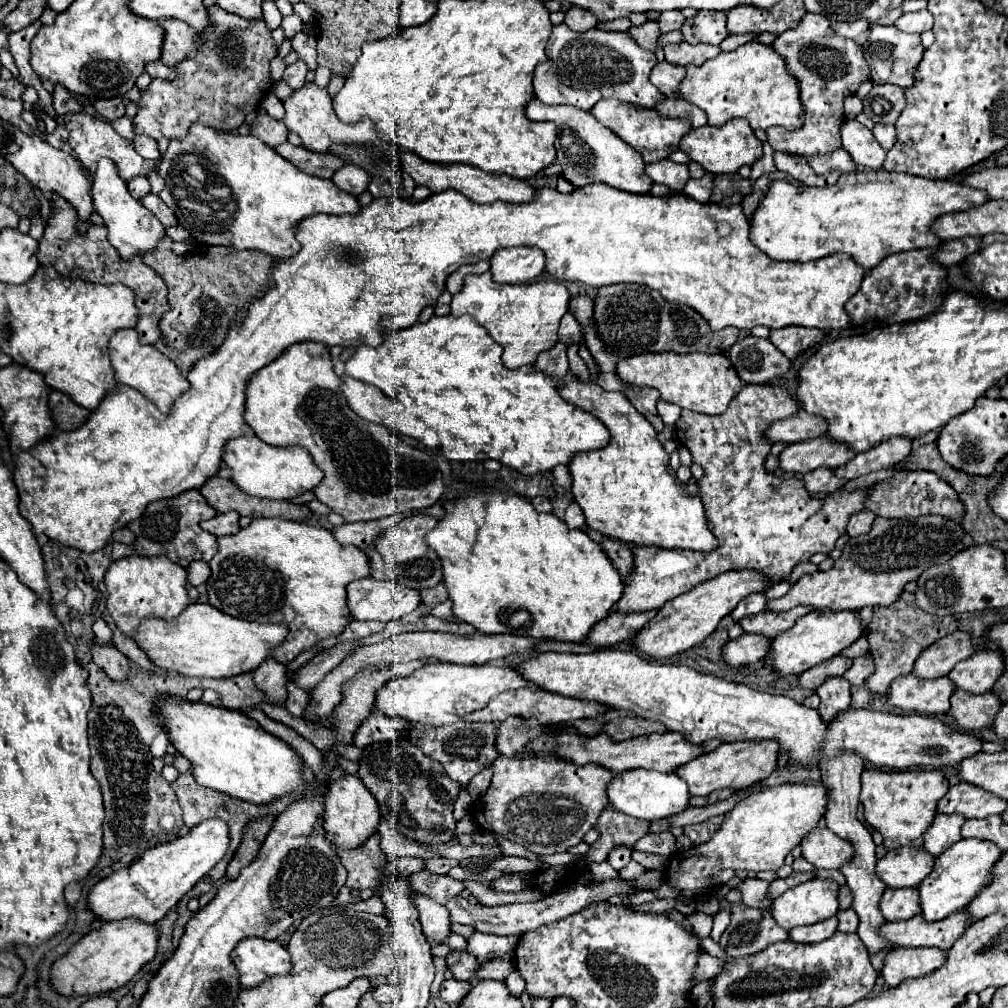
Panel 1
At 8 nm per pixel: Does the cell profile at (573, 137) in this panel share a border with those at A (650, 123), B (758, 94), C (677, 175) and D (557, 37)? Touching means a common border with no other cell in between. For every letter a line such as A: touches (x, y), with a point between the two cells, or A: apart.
A: touches (618, 136)
B: apart
C: touches (648, 175)
D: touches (561, 104)

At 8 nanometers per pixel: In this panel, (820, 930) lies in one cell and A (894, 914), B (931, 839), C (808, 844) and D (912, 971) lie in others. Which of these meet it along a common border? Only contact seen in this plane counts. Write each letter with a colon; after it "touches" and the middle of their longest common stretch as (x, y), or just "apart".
A: apart
B: apart
C: apart
D: apart

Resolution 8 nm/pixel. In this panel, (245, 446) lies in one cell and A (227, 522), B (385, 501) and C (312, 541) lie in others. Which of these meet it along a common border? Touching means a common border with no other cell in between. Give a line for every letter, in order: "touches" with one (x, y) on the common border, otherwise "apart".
A: apart
B: touches (302, 447)
C: apart

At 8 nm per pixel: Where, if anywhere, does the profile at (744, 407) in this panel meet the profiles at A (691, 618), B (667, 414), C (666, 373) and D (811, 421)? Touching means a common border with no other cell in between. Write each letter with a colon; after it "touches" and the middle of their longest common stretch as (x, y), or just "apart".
A: touches (717, 575)
B: touches (678, 418)
C: touches (719, 413)
D: touches (777, 421)

